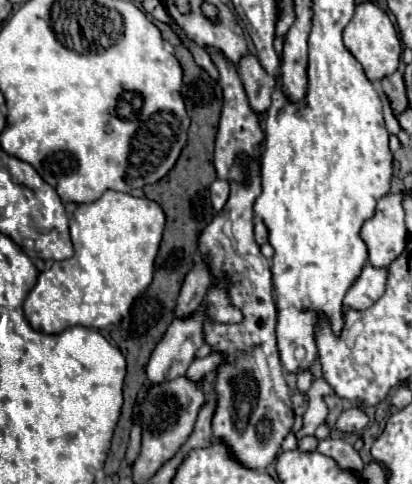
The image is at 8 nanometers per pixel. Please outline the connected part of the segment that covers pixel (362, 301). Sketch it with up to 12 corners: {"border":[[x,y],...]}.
{"border":[[366,265],[344,297],[364,311],[384,295],[386,269]]}

